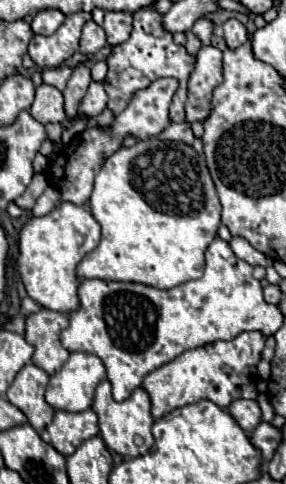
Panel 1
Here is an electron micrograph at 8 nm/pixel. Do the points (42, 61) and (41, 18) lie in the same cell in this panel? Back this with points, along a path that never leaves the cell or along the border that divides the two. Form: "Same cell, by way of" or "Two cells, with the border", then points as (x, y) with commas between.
Two cells, with the border (33, 36), (53, 35), (58, 30), (58, 27), (62, 25), (64, 19), (67, 16)

